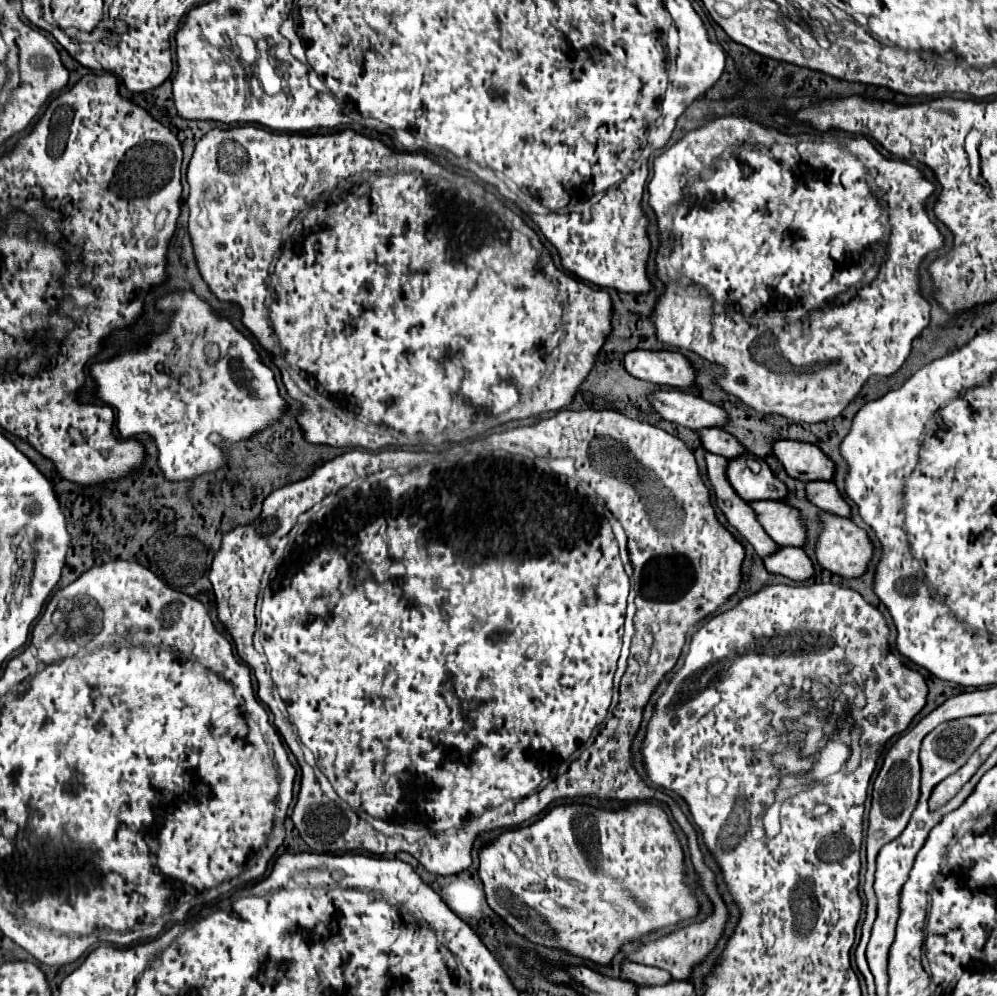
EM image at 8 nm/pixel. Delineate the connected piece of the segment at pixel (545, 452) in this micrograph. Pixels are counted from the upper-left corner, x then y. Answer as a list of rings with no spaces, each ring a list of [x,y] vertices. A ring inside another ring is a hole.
[[[562,409],[562,411],[558,411],[558,413],[556,413],[556,415],[554,415],[554,417],[548,417],[548,419],[540,419],[540,421],[536,421],[536,423],[532,423],[532,425],[522,425],[522,427],[516,427],[516,429],[508,429],[508,431],[502,431],[502,432],[499,432],[499,433],[493,433],[493,434],[490,434],[490,435],[489,435],[489,442],[490,442],[490,443],[491,443],[491,444],[492,444],[492,445],[493,445],[493,447],[496,447],[496,449],[498,449],[498,450],[499,450],[499,451],[492,451],[492,449],[488,449],[488,447],[484,447],[484,449],[478,449],[478,447],[476,447],[476,445],[454,445],[454,447],[450,447],[450,449],[446,449],[446,451],[440,451],[440,453],[417,453],[417,452],[416,452],[416,453],[415,453],[415,451],[413,451],[413,450],[412,450],[412,451],[407,451],[407,450],[405,450],[405,449],[399,449],[399,450],[397,450],[397,449],[390,449],[390,448],[388,448],[388,449],[386,449],[386,450],[384,450],[384,452],[383,452],[383,451],[379,451],[379,452],[376,452],[376,455],[375,455],[375,454],[373,454],[373,453],[370,453],[370,452],[365,452],[365,451],[363,451],[363,450],[360,450],[360,449],[355,449],[355,450],[354,450],[354,451],[351,451],[351,452],[346,452],[346,453],[344,453],[344,454],[342,454],[342,455],[339,455],[339,456],[337,456],[337,457],[336,457],[336,458],[334,458],[334,459],[332,459],[332,460],[331,460],[331,461],[328,461],[328,462],[326,462],[326,463],[324,463],[324,465],[321,465],[321,466],[320,466],[320,467],[318,467],[318,468],[317,468],[317,469],[316,469],[316,470],[315,470],[315,471],[314,471],[314,473],[312,473],[312,475],[310,475],[310,477],[306,477],[306,479],[304,479],[304,481],[296,481],[296,483],[292,483],[292,485],[284,485],[284,487],[280,487],[280,489],[276,489],[276,491],[272,491],[272,493],[270,493],[270,495],[268,495],[268,497],[266,497],[266,499],[264,499],[264,503],[262,503],[262,513],[260,513],[260,517],[258,517],[258,519],[254,519],[254,521],[252,521],[252,523],[248,523],[248,525],[238,525],[238,527],[234,527],[234,529],[232,529],[232,531],[228,531],[228,533],[224,533],[224,537],[222,537],[222,545],[220,545],[220,549],[218,549],[218,551],[216,551],[216,555],[214,555],[214,561],[212,561],[212,567],[210,567],[210,583],[212,583],[212,587],[214,587],[214,595],[216,595],[216,605],[218,605],[218,617],[220,617],[220,621],[222,621],[222,623],[224,623],[224,625],[226,625],[226,629],[228,629],[228,631],[230,631],[230,635],[232,635],[232,639],[234,639],[234,643],[236,643],[236,651],[238,651],[238,655],[240,655],[240,659],[242,659],[242,661],[244,661],[244,663],[246,663],[246,665],[248,665],[248,667],[250,667],[250,669],[252,669],[252,673],[254,673],[254,677],[256,677],[256,681],[258,681],[258,697],[260,697],[260,701],[262,701],[262,703],[266,703],[266,705],[268,705],[268,709],[270,709],[270,711],[272,711],[272,713],[274,713],[274,725],[276,725],[276,729],[278,729],[278,733],[280,733],[280,737],[282,737],[282,739],[284,739],[284,741],[286,741],[286,745],[288,745],[288,747],[290,747],[290,751],[292,751],[292,753],[294,753],[294,755],[296,755],[296,761],[298,761],[298,765],[300,765],[300,769],[302,769],[302,785],[300,785],[300,793],[298,793],[298,801],[296,801],[296,805],[294,805],[294,813],[292,813],[292,821],[294,821],[294,825],[296,825],[296,829],[298,829],[298,831],[300,831],[300,837],[302,837],[302,839],[304,839],[304,843],[306,843],[306,845],[308,845],[308,847],[310,847],[310,849],[312,849],[312,851],[316,851],[316,853],[346,853],[346,851],[368,851],[368,853],[372,853],[372,855],[382,855],[382,853],[396,853],[396,851],[406,851],[406,853],[410,853],[410,855],[412,855],[412,857],[416,857],[416,859],[418,859],[418,863],[420,863],[420,865],[422,865],[422,867],[424,867],[424,869],[426,869],[426,871],[428,871],[428,873],[434,873],[434,875],[454,875],[454,873],[462,873],[462,871],[466,871],[466,869],[468,869],[468,867],[470,867],[470,865],[472,865],[472,845],[474,845],[474,841],[476,841],[476,839],[478,839],[478,837],[480,837],[480,835],[482,835],[482,833],[484,833],[484,831],[496,831],[496,829],[508,829],[508,827],[518,827],[518,825],[520,825],[520,823],[524,823],[524,821],[528,821],[528,819],[532,819],[532,817],[534,817],[534,815],[538,815],[538,813],[542,813],[542,811],[544,811],[544,809],[546,809],[546,807],[548,807],[548,805],[550,805],[550,803],[552,803],[552,801],[556,801],[556,799],[578,799],[578,797],[596,797],[596,799],[598,799],[598,801],[648,801],[648,799],[651,799],[651,800],[657,800],[657,801],[661,801],[661,802],[664,802],[664,803],[668,803],[668,807],[669,807],[669,808],[670,808],[670,811],[672,811],[672,812],[671,812],[671,813],[672,813],[672,815],[673,815],[673,816],[674,816],[674,819],[675,819],[675,820],[676,820],[676,822],[677,822],[677,823],[678,823],[678,825],[680,825],[680,829],[682,829],[682,831],[684,831],[684,833],[686,833],[686,837],[688,837],[688,847],[690,847],[690,855],[691,855],[691,861],[692,861],[692,863],[693,863],[693,864],[694,864],[694,868],[695,868],[695,871],[696,871],[696,872],[698,872],[698,873],[697,873],[697,875],[698,875],[698,888],[699,888],[699,887],[700,887],[700,889],[701,889],[701,891],[702,891],[702,892],[703,892],[703,893],[704,893],[704,894],[706,894],[706,895],[707,895],[707,896],[708,896],[708,898],[710,898],[710,901],[711,901],[711,902],[712,902],[712,905],[714,905],[714,911],[712,911],[712,915],[710,915],[710,917],[706,917],[706,919],[704,919],[704,921],[698,921],[698,923],[692,923],[692,925],[688,925],[688,927],[682,927],[682,929],[678,929],[678,931],[672,931],[672,933],[670,933],[670,935],[662,935],[662,937],[658,937],[658,939],[650,939],[650,941],[642,941],[642,943],[640,943],[640,945],[638,945],[638,949],[636,949],[636,951],[634,951],[634,953],[632,953],[632,955],[630,955],[630,957],[628,957],[628,959],[630,959],[630,961],[636,961],[636,963],[642,963],[642,965],[654,965],[654,967],[658,967],[658,969],[664,969],[664,971],[668,971],[668,973],[670,973],[670,975],[672,975],[672,977],[674,977],[674,979],[688,979],[688,973],[690,973],[690,969],[692,969],[692,965],[694,965],[694,963],[698,963],[698,961],[702,961],[702,959],[704,959],[704,957],[706,957],[706,953],[708,953],[708,951],[710,951],[710,949],[712,949],[712,945],[714,945],[714,941],[716,941],[716,939],[718,939],[718,937],[720,937],[720,933],[722,933],[722,929],[724,929],[724,923],[726,923],[726,917],[728,917],[728,911],[726,911],[726,907],[724,907],[724,903],[722,903],[722,899],[720,899],[720,897],[718,897],[718,893],[716,893],[716,887],[714,887],[714,881],[712,881],[712,873],[710,873],[710,869],[708,869],[708,867],[706,867],[706,865],[704,865],[704,863],[702,863],[702,855],[700,855],[700,849],[698,849],[698,845],[696,845],[696,831],[694,831],[694,827],[692,827],[692,825],[690,825],[690,823],[688,823],[688,819],[686,819],[686,817],[684,817],[684,813],[683,813],[683,812],[682,812],[682,811],[681,811],[681,809],[680,809],[680,807],[679,807],[679,805],[678,805],[678,804],[677,804],[677,803],[674,803],[674,801],[672,801],[672,798],[671,798],[671,797],[670,797],[670,796],[669,796],[669,795],[668,795],[668,794],[666,794],[666,793],[664,793],[664,792],[662,792],[662,791],[660,791],[660,790],[659,790],[659,789],[658,789],[658,788],[650,788],[650,787],[646,787],[646,783],[644,783],[644,781],[642,781],[642,779],[640,779],[640,777],[638,777],[638,773],[636,773],[636,771],[634,771],[634,769],[632,769],[632,765],[630,765],[630,743],[632,743],[632,737],[634,737],[634,735],[636,735],[636,731],[638,731],[638,727],[640,727],[640,721],[642,721],[642,709],[644,709],[644,705],[646,705],[646,701],[648,701],[648,699],[650,699],[650,695],[652,695],[652,691],[654,691],[654,689],[656,689],[656,685],[658,685],[658,681],[660,681],[660,679],[662,679],[662,677],[664,677],[664,673],[668,673],[668,671],[670,671],[670,669],[672,669],[672,667],[674,667],[674,665],[676,665],[676,661],[678,661],[678,655],[680,655],[680,651],[682,651],[682,645],[684,645],[684,637],[686,637],[686,631],[688,631],[688,629],[690,629],[690,627],[692,627],[692,625],[694,625],[694,623],[698,623],[698,621],[700,621],[700,619],[704,619],[704,617],[706,617],[706,615],[710,615],[710,613],[712,613],[712,611],[716,611],[716,609],[718,609],[718,607],[720,607],[720,605],[722,605],[722,603],[724,603],[724,601],[726,601],[726,599],[728,599],[728,597],[730,597],[730,595],[732,595],[732,593],[736,593],[736,589],[738,589],[738,585],[740,585],[740,565],[742,565],[742,559],[744,559],[744,547],[742,547],[742,545],[740,545],[740,543],[738,543],[738,541],[736,541],[736,539],[734,539],[734,537],[732,537],[732,533],[730,533],[730,531],[728,531],[728,529],[724,529],[724,527],[722,527],[722,525],[720,525],[720,523],[718,523],[718,521],[716,521],[716,517],[714,517],[714,509],[712,509],[712,505],[710,505],[710,495],[708,495],[708,489],[706,489],[706,485],[704,485],[704,483],[702,483],[702,479],[700,479],[700,473],[698,473],[698,467],[696,467],[696,459],[694,459],[694,455],[692,455],[692,453],[690,453],[690,449],[688,449],[688,447],[686,447],[686,445],[684,445],[684,443],[682,443],[682,441],[680,441],[680,439],[678,439],[678,437],[674,437],[674,435],[670,435],[670,433],[666,433],[666,431],[662,431],[662,429],[658,429],[658,427],[654,427],[654,425],[648,425],[648,423],[640,423],[640,421],[634,421],[634,419],[630,419],[630,417],[626,417],[626,415],[622,415],[622,413],[616,413],[616,411],[608,411],[608,409],[602,409],[602,411],[594,411],[594,409],[584,409],[584,411],[572,411],[572,409]],[[563,457],[570,457],[570,459],[574,459],[574,461],[576,461],[576,471],[578,471],[578,475],[580,475],[580,477],[582,477],[582,479],[586,479],[586,481],[588,481],[588,483],[590,483],[590,485],[592,485],[592,489],[594,489],[594,491],[596,491],[596,493],[598,493],[598,495],[600,495],[600,497],[604,497],[604,501],[606,501],[606,507],[608,507],[608,509],[610,509],[610,511],[612,511],[612,513],[614,513],[614,517],[616,517],[616,519],[618,519],[618,521],[620,521],[620,525],[622,525],[622,527],[624,527],[624,531],[626,531],[626,535],[628,535],[628,551],[630,551],[630,561],[632,561],[632,565],[634,565],[634,589],[636,589],[636,609],[638,609],[638,611],[636,611],[636,617],[634,617],[634,627],[636,627],[636,635],[634,635],[634,639],[636,639],[636,643],[640,643],[640,639],[642,639],[642,633],[644,633],[644,629],[646,629],[646,627],[648,627],[648,629],[650,629],[650,631],[652,631],[652,635],[654,635],[654,649],[656,649],[656,651],[658,651],[658,655],[660,655],[660,657],[658,657],[658,663],[656,663],[656,665],[650,665],[650,663],[648,663],[648,665],[646,665],[646,677],[644,677],[644,681],[638,681],[638,673],[640,673],[640,659],[642,659],[642,657],[644,657],[644,651],[642,651],[642,649],[640,649],[640,647],[636,647],[636,651],[634,651],[634,653],[632,653],[632,655],[630,655],[630,659],[628,659],[628,669],[626,669],[626,673],[624,673],[624,677],[622,677],[622,681],[620,681],[620,703],[618,703],[618,705],[616,705],[616,709],[614,709],[614,713],[612,713],[612,717],[610,717],[610,719],[608,719],[608,723],[606,723],[606,727],[604,727],[604,729],[602,729],[602,731],[600,731],[600,735],[598,735],[598,737],[596,737],[596,735],[593,735],[593,736],[592,736],[592,737],[590,737],[590,735],[592,735],[592,731],[594,731],[594,729],[596,729],[596,727],[598,727],[598,725],[600,725],[600,723],[602,723],[602,721],[604,721],[604,717],[606,717],[606,713],[608,713],[608,707],[610,707],[610,699],[612,699],[612,677],[614,677],[614,671],[616,671],[616,661],[618,661],[618,657],[620,657],[620,649],[622,649],[622,633],[624,633],[624,615],[626,615],[626,599],[628,599],[628,591],[630,591],[630,579],[628,579],[628,575],[626,575],[626,573],[624,573],[624,567],[622,567],[622,561],[620,561],[620,551],[618,551],[618,541],[616,541],[616,537],[614,537],[614,533],[612,533],[612,527],[610,527],[610,523],[608,523],[608,519],[606,519],[606,517],[604,517],[604,507],[602,507],[602,505],[600,505],[600,503],[598,503],[598,501],[596,501],[596,497],[594,497],[594,495],[588,495],[588,493],[586,493],[586,491],[584,491],[584,489],[578,489],[578,487],[576,487],[576,483],[570,483],[570,481],[568,481],[568,477],[562,477],[562,475],[558,475],[558,473],[554,473],[554,471],[552,471],[552,467],[551,467],[551,461],[552,461],[552,460],[553,460],[553,462],[554,462],[554,464],[555,464],[555,462],[557,462],[557,464],[558,464],[558,461],[559,461],[559,462],[560,462],[560,460],[561,460],[561,461],[562,461],[562,460],[563,460]],[[660,489],[666,489],[666,491],[668,491],[668,495],[670,495],[670,497],[672,497],[672,499],[674,499],[674,503],[676,503],[676,505],[678,505],[678,507],[680,507],[680,509],[682,509],[682,523],[680,523],[680,527],[678,527],[678,529],[676,529],[676,531],[674,531],[674,533],[664,533],[664,531],[660,531],[660,529],[656,529],[656,527],[654,527],[654,525],[652,525],[652,519],[650,519],[650,513],[648,513],[648,495],[658,495],[658,493],[660,493]],[[290,529],[292,529],[292,530],[298,530],[298,531],[296,531],[296,533],[292,533],[292,534],[291,534],[291,535],[290,535],[290,541],[288,541],[288,545],[286,545],[286,551],[284,551],[284,557],[282,557],[282,563],[280,563],[280,565],[278,565],[278,567],[276,567],[276,571],[274,571],[274,573],[276,573],[276,575],[274,575],[274,579],[272,579],[272,581],[270,581],[270,585],[268,585],[268,587],[266,587],[266,589],[264,589],[264,597],[262,597],[262,611],[260,611],[260,619],[262,619],[262,623],[260,623],[260,626],[259,626],[259,627],[258,627],[258,628],[257,628],[257,630],[256,630],[256,617],[254,617],[254,605],[256,605],[256,597],[258,597],[258,595],[259,595],[259,591],[260,591],[260,588],[261,588],[261,586],[260,586],[260,583],[261,583],[261,579],[263,579],[263,575],[267,575],[267,573],[270,573],[270,572],[271,572],[271,571],[273,571],[273,568],[274,568],[274,563],[273,563],[273,554],[272,554],[272,547],[270,547],[270,539],[272,539],[272,537],[284,537],[284,535],[288,535],[288,531],[290,531]],[[314,661],[322,661],[322,663],[320,663],[320,665],[318,665],[318,669],[312,669],[312,663],[314,663]],[[588,737],[590,737],[590,739],[589,739],[589,742],[593,742],[593,741],[594,741],[594,740],[595,740],[595,738],[596,738],[596,741],[594,741],[594,743],[592,743],[592,745],[590,745],[590,747],[588,747],[588,749],[584,749],[584,751],[582,751],[582,755],[580,755],[580,757],[578,757],[578,759],[576,759],[576,761],[574,761],[574,763],[570,763],[570,767],[568,767],[568,771],[566,771],[566,773],[558,773],[558,775],[554,775],[554,779],[552,779],[552,781],[550,781],[550,783],[548,783],[548,785],[546,785],[546,787],[538,787],[538,785],[540,785],[540,783],[542,783],[542,781],[544,781],[544,775],[542,775],[542,771],[544,771],[544,769],[546,769],[546,761],[548,761],[548,757],[554,757],[554,759],[560,759],[560,761],[568,761],[568,759],[570,759],[570,753],[574,753],[574,751],[576,751],[576,749],[578,749],[578,747],[580,747],[580,745],[582,745],[582,743],[586,743],[586,741],[588,741]],[[315,760],[316,760],[316,765],[318,765],[318,767],[320,767],[320,771],[322,771],[322,773],[324,773],[324,775],[326,775],[326,777],[328,777],[328,781],[330,781],[330,783],[332,783],[332,787],[334,787],[334,791],[336,791],[336,793],[338,793],[338,797],[340,797],[340,799],[342,799],[342,801],[346,801],[346,803],[348,803],[348,805],[350,805],[350,807],[346,807],[346,809],[344,809],[344,807],[338,807],[338,805],[336,805],[336,803],[334,803],[334,809],[332,809],[332,801],[330,801],[330,799],[328,799],[328,797],[326,797],[326,795],[324,795],[324,793],[322,793],[322,789],[321,789],[321,788],[320,788],[320,785],[318,785],[318,781],[317,781],[317,780],[316,780],[316,778],[315,778],[315,773],[314,773],[314,765],[313,765],[313,763],[312,763],[312,762],[311,762],[311,761],[315,761]],[[478,811],[480,811],[480,813],[482,813],[482,815],[480,815],[480,816],[479,816],[479,817],[472,817],[472,816],[470,816],[470,813],[478,813]],[[366,815],[370,815],[370,817],[382,817],[382,819],[400,819],[400,825],[402,825],[402,827],[404,827],[404,829],[414,829],[414,831],[418,831],[418,839],[416,839],[416,841],[414,841],[414,843],[408,843],[408,841],[406,841],[406,839],[404,839],[404,837],[402,837],[402,835],[394,835],[394,837],[386,837],[386,835],[382,835],[382,833],[378,833],[378,831],[376,831],[376,829],[374,829],[374,827],[372,827],[372,825],[370,825],[370,823],[368,823],[368,821],[366,821]]]

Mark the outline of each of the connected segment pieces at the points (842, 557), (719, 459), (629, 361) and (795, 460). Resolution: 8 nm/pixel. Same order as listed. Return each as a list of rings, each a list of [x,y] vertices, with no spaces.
[[[822,511],[818,519],[822,521],[822,531],[816,539],[816,559],[818,559],[820,567],[830,573],[836,573],[840,577],[860,577],[866,569],[866,563],[872,557],[872,543],[868,539],[866,531],[856,527],[850,519],[838,517],[834,513]]]
[[[704,453],[710,485],[716,493],[716,505],[722,509],[728,523],[754,547],[760,557],[766,557],[776,549],[776,543],[766,535],[760,523],[754,519],[754,511],[748,509],[748,503],[736,495],[732,485],[726,479],[726,457]]]
[[[636,349],[626,353],[624,367],[632,377],[654,385],[670,385],[682,389],[694,383],[690,361],[676,351]]]
[[[776,441],[772,453],[784,465],[786,473],[798,481],[832,481],[834,463],[816,447],[802,441]]]

